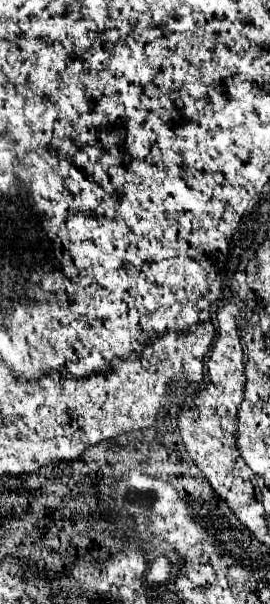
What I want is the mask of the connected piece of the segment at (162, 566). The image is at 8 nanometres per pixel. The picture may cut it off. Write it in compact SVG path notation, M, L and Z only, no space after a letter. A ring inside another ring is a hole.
M157 553L146 574L146 581L149 584L166 583L169 580L169 571L171 571L171 563L167 555Z

